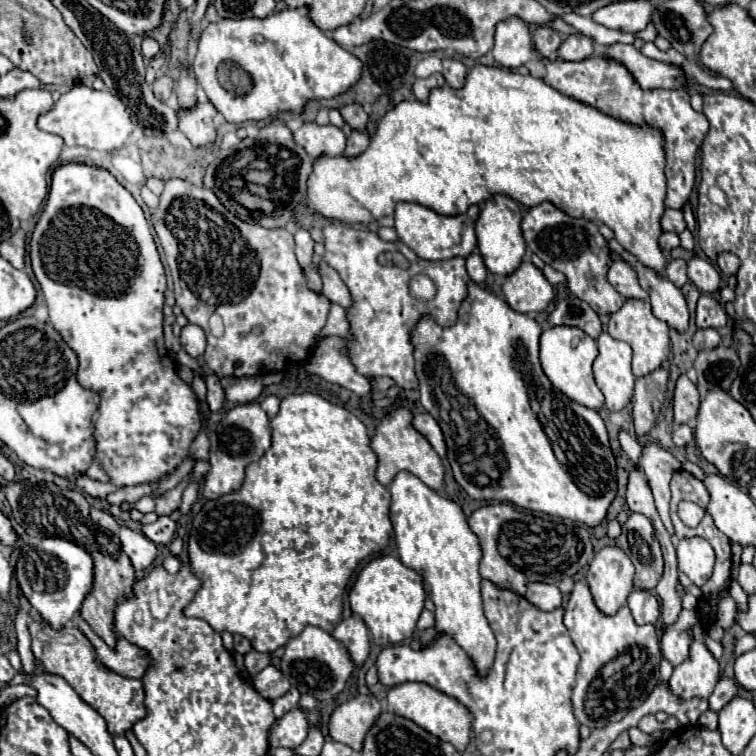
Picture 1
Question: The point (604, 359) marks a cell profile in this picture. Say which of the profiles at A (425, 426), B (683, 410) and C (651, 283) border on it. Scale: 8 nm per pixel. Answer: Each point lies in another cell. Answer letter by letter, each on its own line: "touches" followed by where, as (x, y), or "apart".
A: apart
B: apart
C: apart

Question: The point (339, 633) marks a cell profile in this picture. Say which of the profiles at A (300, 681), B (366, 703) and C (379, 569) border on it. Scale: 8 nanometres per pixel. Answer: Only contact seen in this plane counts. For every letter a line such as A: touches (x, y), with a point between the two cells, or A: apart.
A: touches (347, 649)
B: apart
C: touches (365, 625)

